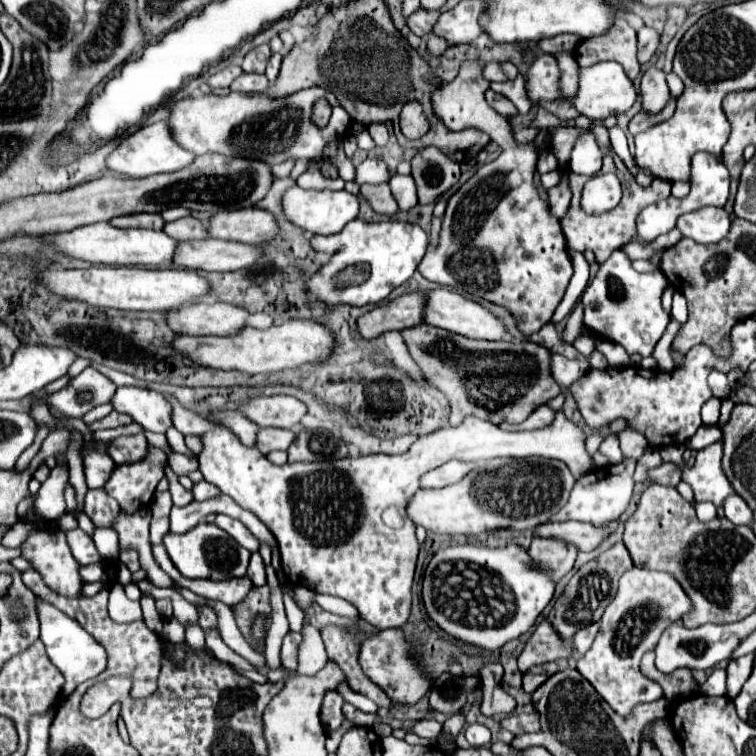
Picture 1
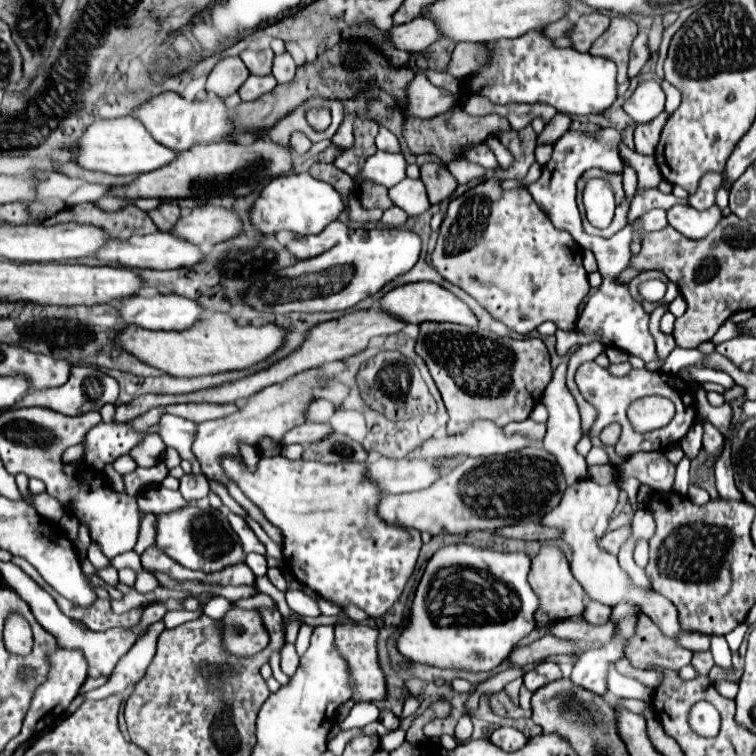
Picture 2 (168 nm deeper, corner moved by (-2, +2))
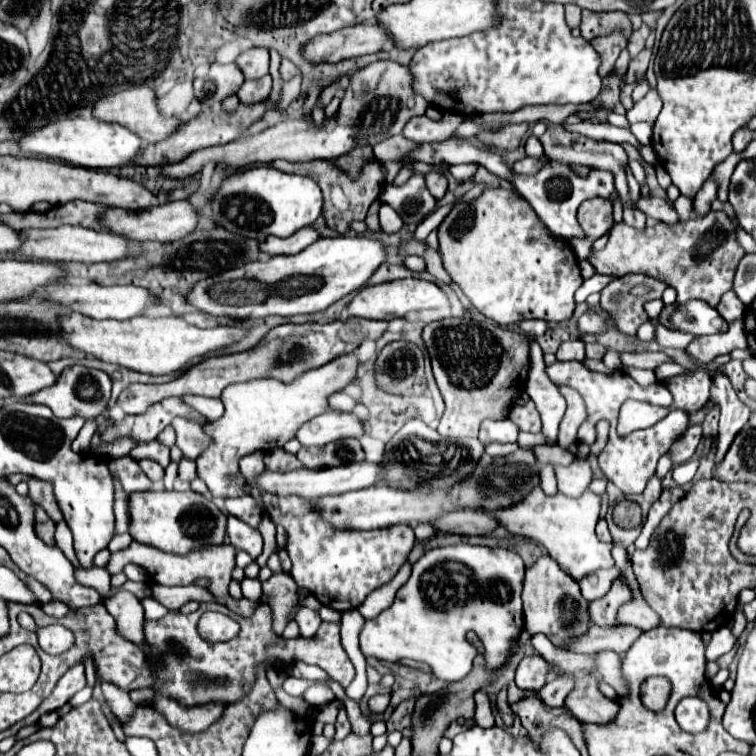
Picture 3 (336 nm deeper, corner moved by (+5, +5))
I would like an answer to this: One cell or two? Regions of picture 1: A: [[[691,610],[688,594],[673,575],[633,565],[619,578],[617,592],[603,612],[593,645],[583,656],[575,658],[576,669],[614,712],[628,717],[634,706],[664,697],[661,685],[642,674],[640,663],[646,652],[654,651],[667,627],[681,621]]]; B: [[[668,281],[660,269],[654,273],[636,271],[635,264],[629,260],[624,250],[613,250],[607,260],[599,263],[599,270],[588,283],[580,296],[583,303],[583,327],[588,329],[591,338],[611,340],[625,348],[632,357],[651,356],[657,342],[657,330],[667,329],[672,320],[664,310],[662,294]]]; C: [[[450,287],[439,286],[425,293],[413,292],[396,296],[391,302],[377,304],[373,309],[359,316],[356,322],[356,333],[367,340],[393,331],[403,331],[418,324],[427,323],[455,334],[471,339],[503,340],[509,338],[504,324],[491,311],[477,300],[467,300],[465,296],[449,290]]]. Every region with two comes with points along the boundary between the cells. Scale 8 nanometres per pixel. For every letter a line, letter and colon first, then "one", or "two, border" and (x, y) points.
A: one
B: one
C: two, border (424, 293), (423, 308), (424, 322)

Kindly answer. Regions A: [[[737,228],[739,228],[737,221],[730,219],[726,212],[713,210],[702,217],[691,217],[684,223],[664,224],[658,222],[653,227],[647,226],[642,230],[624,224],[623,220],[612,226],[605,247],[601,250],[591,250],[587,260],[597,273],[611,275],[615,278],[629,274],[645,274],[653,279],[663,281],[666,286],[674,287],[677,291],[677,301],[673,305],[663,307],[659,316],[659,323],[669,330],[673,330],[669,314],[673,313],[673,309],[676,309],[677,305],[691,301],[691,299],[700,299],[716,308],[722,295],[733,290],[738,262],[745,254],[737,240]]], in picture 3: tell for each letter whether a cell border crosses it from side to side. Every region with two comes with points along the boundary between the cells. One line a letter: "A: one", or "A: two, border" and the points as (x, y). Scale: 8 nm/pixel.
A: one

